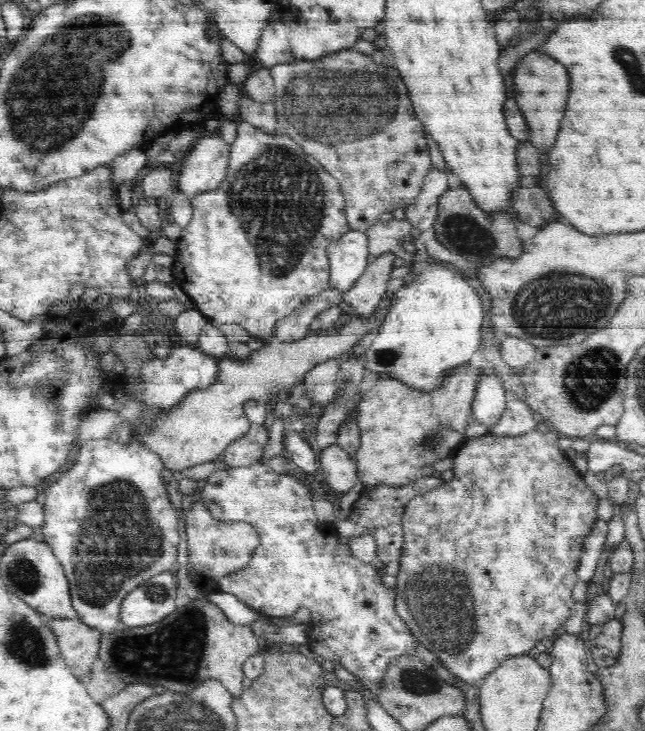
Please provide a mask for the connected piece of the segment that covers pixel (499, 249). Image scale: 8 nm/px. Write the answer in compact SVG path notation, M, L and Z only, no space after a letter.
M457 187L448 190L438 199L437 219L433 224L435 236L452 254L460 254L477 265L490 266L500 257L518 258L523 246L511 211L484 212L472 199L468 189Z

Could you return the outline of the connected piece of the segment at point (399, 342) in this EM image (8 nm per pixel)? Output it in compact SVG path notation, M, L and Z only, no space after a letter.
M421 251L420 256L410 262L411 271L404 284L396 290L394 302L381 323L380 331L368 351L364 354L366 370L375 372L381 378L396 379L410 388L424 393L435 392L438 386L455 370L466 365L481 343L484 308L475 289L466 281L464 273L449 263L429 258Z

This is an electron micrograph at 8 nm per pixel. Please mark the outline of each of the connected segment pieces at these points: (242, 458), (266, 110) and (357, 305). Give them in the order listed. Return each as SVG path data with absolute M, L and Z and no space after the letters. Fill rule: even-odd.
M251 424L246 436L234 440L223 452L224 464L227 468L239 468L259 463L268 438L263 424Z
M242 94L239 106L240 120L249 122L266 134L274 135L279 131L275 106L270 102L254 102Z
M394 253L378 255L373 262L367 263L366 270L356 280L356 284L342 292L341 304L347 308L347 314L354 317L373 317L379 304L386 296L386 286L390 272L394 267Z

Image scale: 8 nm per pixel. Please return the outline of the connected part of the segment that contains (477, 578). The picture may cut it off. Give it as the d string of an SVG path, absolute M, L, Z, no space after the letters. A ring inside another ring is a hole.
M534 430L520 436L498 436L487 432L485 435L467 439L450 458L453 463L454 478L438 488L412 498L405 508L401 520L404 544L398 560L400 568L396 574L396 615L402 619L416 640L438 656L442 666L452 672L452 676L457 677L458 684L481 683L486 675L494 672L502 664L504 659L534 653L536 642L557 636L570 616L570 610L575 602L572 599L572 592L577 582L575 572L580 562L584 541L599 519L599 499L586 485L583 476L573 466L572 460L558 446L560 436L556 431L542 433Z

